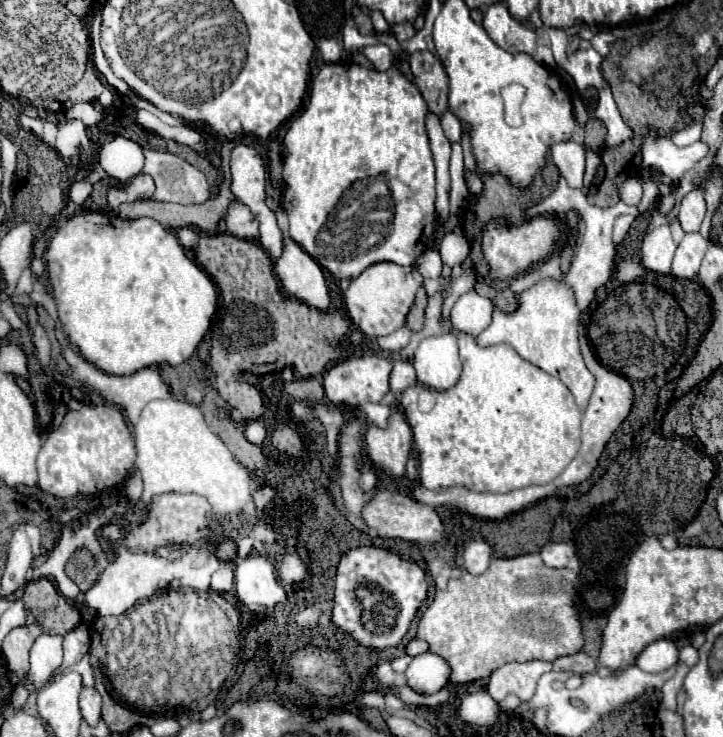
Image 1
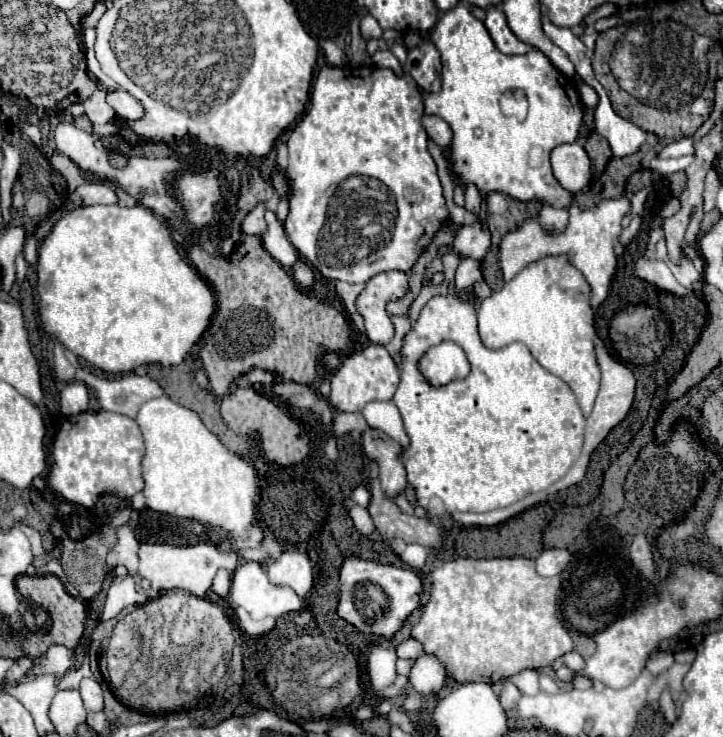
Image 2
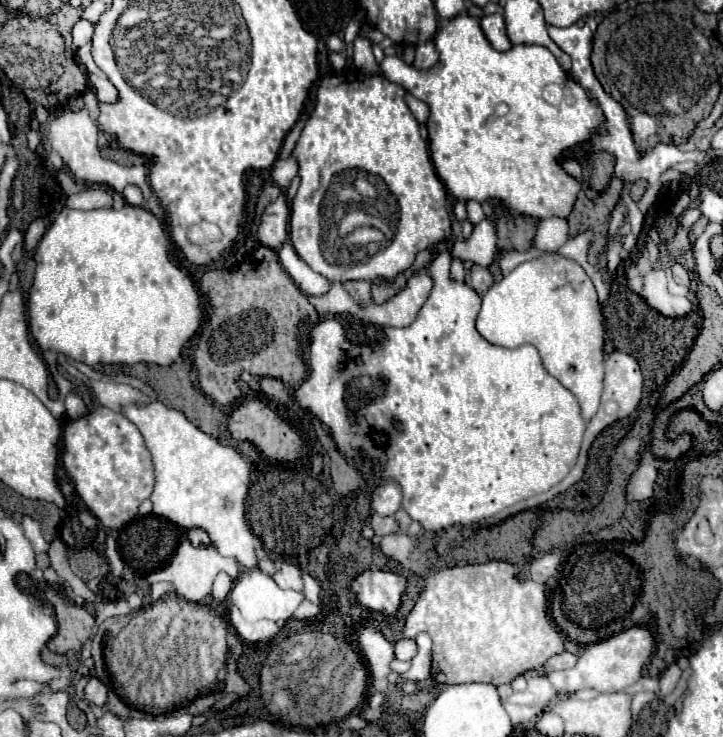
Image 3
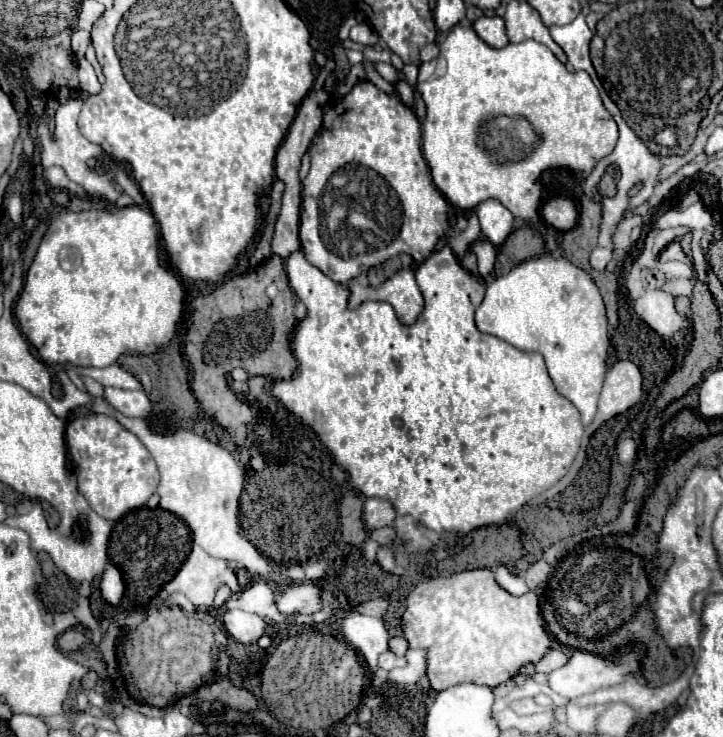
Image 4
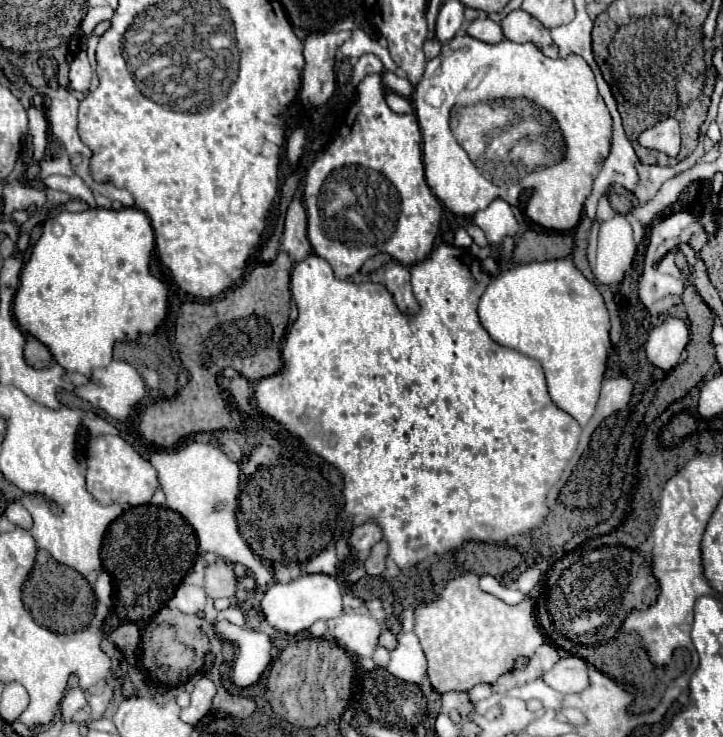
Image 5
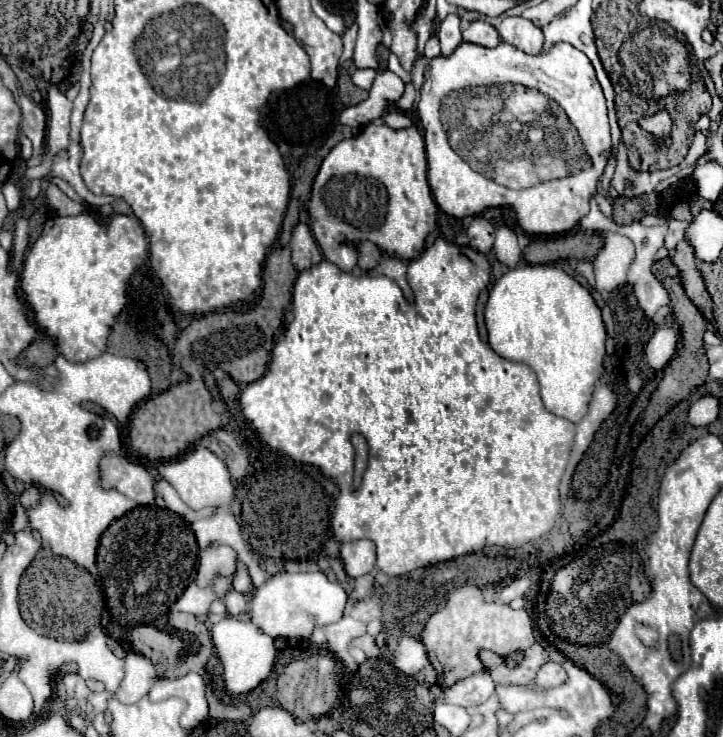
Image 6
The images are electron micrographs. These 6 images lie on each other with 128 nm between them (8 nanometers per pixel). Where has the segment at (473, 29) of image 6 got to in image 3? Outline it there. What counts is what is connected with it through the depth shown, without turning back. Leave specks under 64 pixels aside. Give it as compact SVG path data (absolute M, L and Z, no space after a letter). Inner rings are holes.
M492 14L492 16L484 16L480 20L480 28L486 36L486 40L498 50L498 52L506 52L508 48L512 48L508 36L506 36L506 26L504 26L504 18L502 14Z

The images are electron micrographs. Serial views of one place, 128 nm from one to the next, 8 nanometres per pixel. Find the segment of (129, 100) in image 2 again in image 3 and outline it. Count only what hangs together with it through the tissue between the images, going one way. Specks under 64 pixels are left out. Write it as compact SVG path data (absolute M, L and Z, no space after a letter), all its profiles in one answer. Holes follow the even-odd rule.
M88 74L88 80L98 96L98 102L116 102L116 88L104 76Z

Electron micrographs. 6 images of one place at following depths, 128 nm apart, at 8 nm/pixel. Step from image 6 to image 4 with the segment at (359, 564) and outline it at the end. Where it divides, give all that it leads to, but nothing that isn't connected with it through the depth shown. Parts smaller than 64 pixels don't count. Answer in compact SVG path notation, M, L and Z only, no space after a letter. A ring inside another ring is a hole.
M368 498L364 504L364 528L368 532L376 530L376 528L384 528L390 526L394 520L396 512L392 508L392 504L388 504L386 500L376 500L376 498Z

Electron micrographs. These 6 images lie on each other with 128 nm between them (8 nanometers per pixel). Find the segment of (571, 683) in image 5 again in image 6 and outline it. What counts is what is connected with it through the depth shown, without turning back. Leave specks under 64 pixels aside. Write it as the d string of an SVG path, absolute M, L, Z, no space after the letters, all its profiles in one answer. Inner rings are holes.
M546 662L538 672L536 672L536 678L534 682L542 688L556 688L556 686L562 686L566 682L566 672L560 664L556 662Z

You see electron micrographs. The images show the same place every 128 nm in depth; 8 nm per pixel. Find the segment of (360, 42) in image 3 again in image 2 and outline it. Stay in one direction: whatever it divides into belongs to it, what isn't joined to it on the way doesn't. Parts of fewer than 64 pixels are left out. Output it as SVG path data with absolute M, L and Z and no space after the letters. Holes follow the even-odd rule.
M368 14L368 16L364 16L362 20L360 20L360 34L362 34L362 38L368 42L368 40L372 40L372 38L380 38L382 36L382 28L378 26L378 22Z

